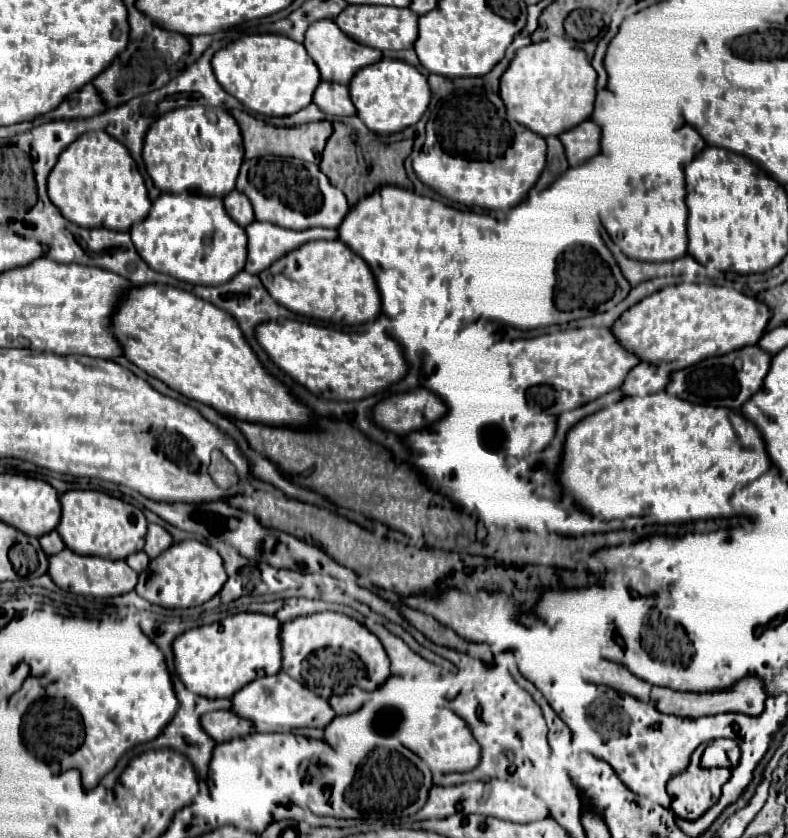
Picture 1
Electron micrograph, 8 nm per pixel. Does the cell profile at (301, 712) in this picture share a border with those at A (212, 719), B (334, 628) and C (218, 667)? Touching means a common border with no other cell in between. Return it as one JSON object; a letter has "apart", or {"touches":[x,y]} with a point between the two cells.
{"A":{"touches":[241,716]},"B":{"touches":[304,685]},"C":{"touches":[250,682]}}

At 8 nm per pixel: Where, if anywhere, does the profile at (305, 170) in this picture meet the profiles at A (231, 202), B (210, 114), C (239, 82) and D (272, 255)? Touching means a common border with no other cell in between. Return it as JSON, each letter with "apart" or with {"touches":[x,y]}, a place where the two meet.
{"A":{"touches":[249,200]},"B":{"touches":[238,174]},"C":"apart","D":{"touches":[292,228]}}

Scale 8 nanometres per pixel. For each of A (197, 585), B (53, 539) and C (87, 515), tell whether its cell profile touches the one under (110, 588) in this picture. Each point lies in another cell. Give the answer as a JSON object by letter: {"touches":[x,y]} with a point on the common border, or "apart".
{"A":{"touches":[136,581]},"B":{"touches":[56,552]},"C":{"touches":[93,555]}}

